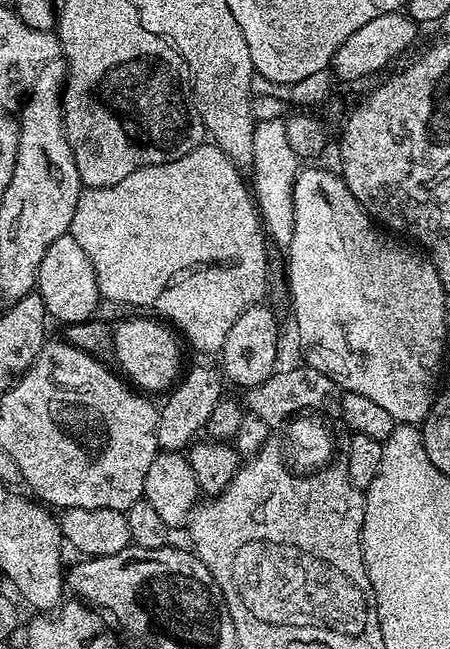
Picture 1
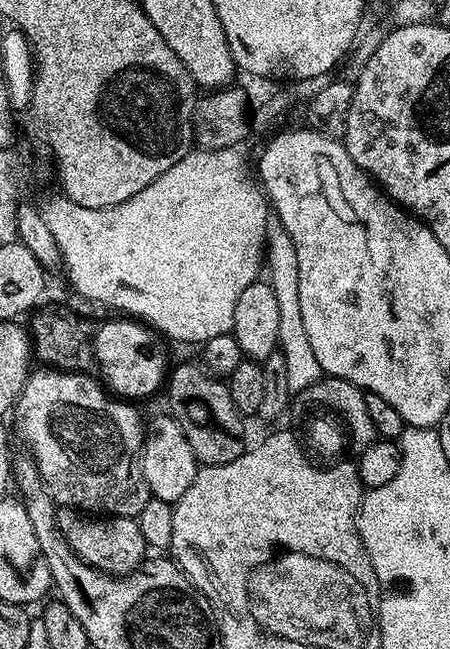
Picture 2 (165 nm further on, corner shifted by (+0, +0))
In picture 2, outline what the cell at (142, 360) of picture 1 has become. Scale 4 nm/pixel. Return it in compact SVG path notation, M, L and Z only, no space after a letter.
M132 318L120 319L124 320L108 320L101 328L99 325L95 329L94 351L96 364L98 365L98 372L100 368L101 374L104 375L105 381L103 380L103 383L117 397L137 402L136 400L150 395L151 392L158 391L159 388L161 391L166 380L164 352L160 349L159 342L155 340L157 337L143 323Z

